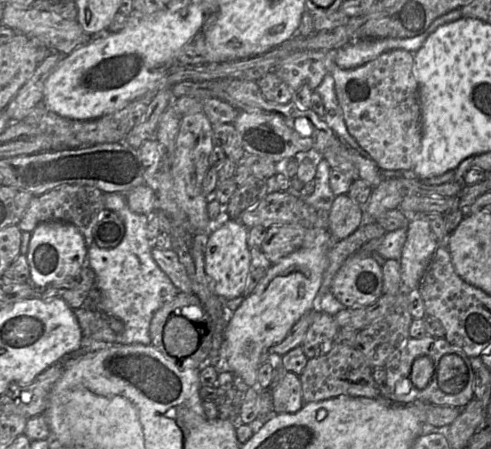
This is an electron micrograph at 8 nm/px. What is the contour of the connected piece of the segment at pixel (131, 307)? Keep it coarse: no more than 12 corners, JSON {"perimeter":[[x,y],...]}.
{"perimeter":[[125,193],[105,209],[120,244],[88,247],[99,310],[120,319],[113,344],[150,345],[155,312],[180,292],[152,256],[151,216]]}

